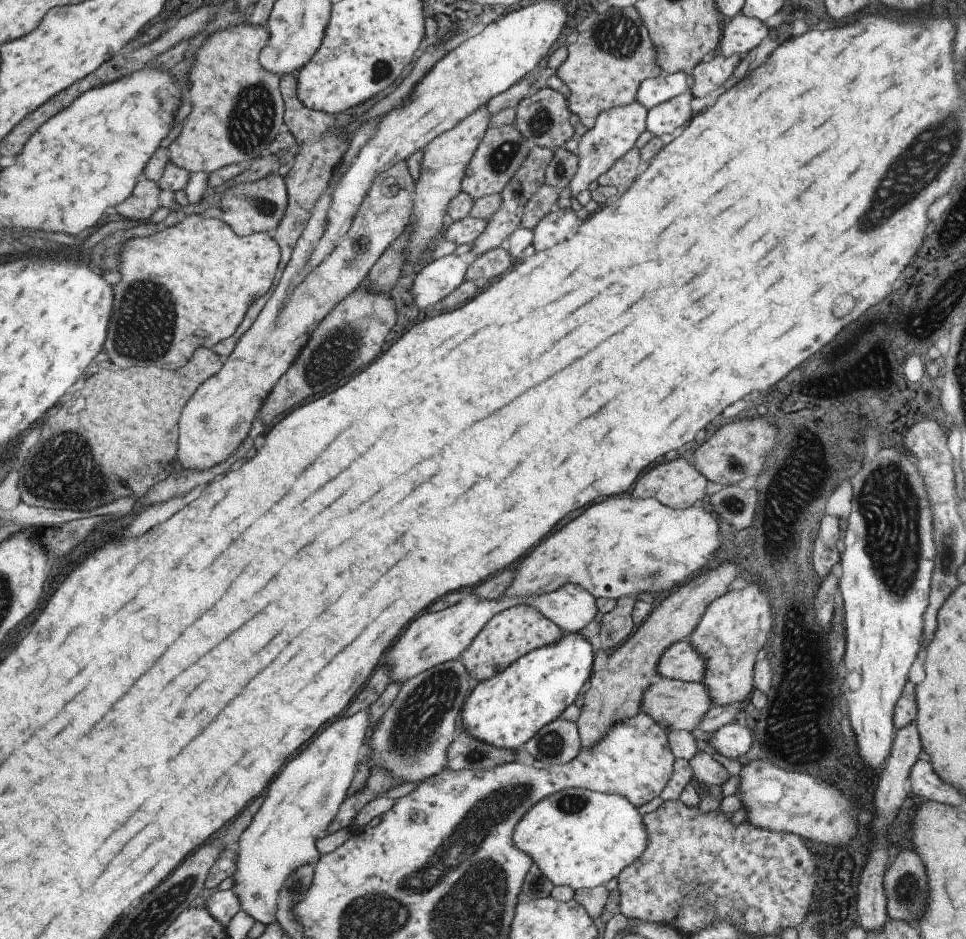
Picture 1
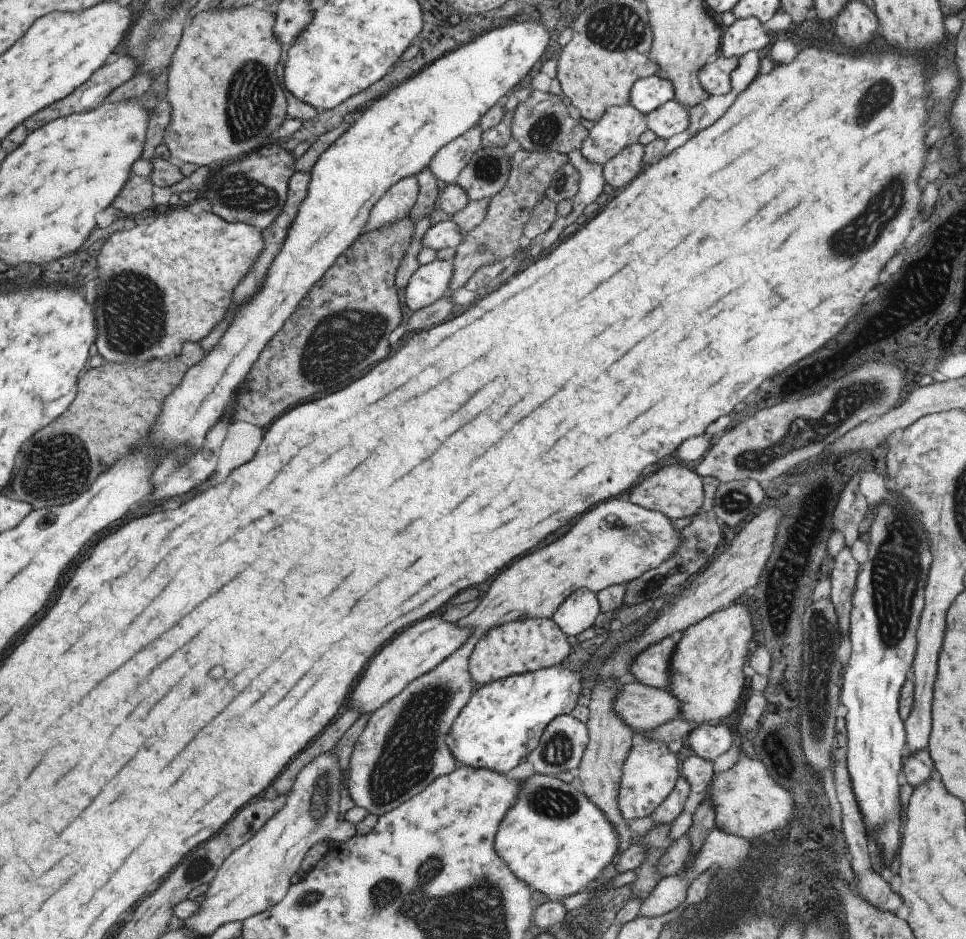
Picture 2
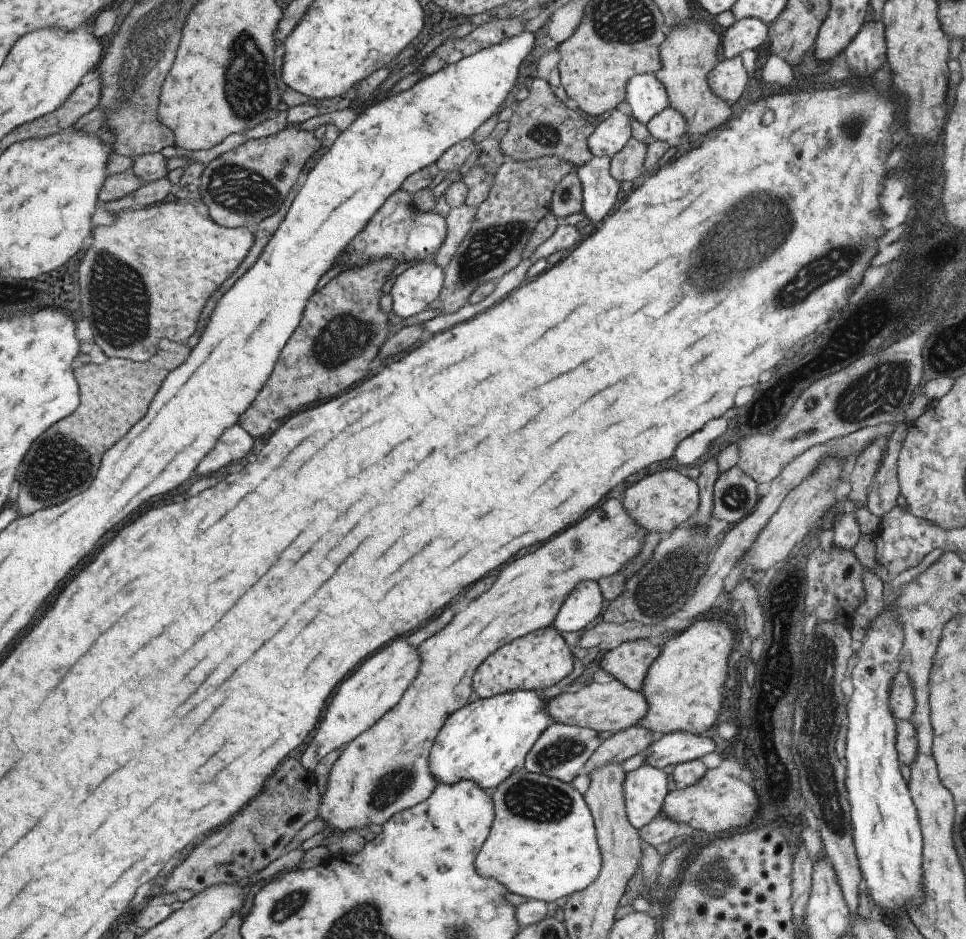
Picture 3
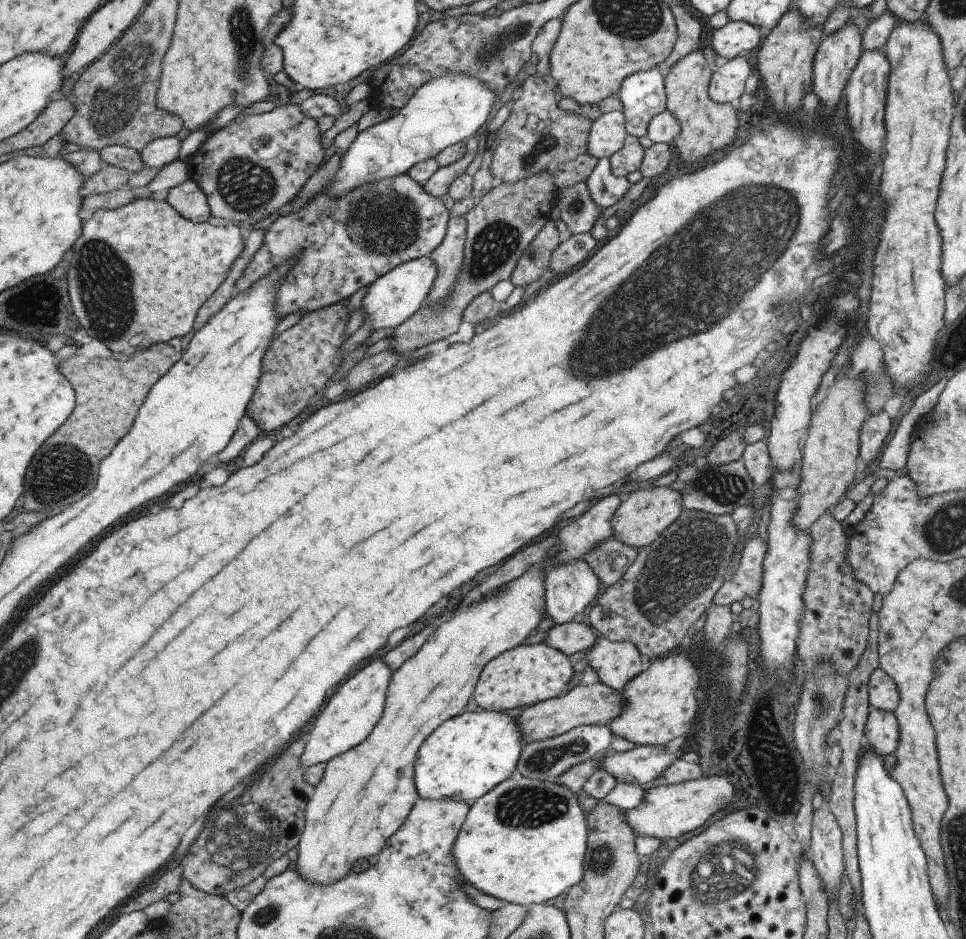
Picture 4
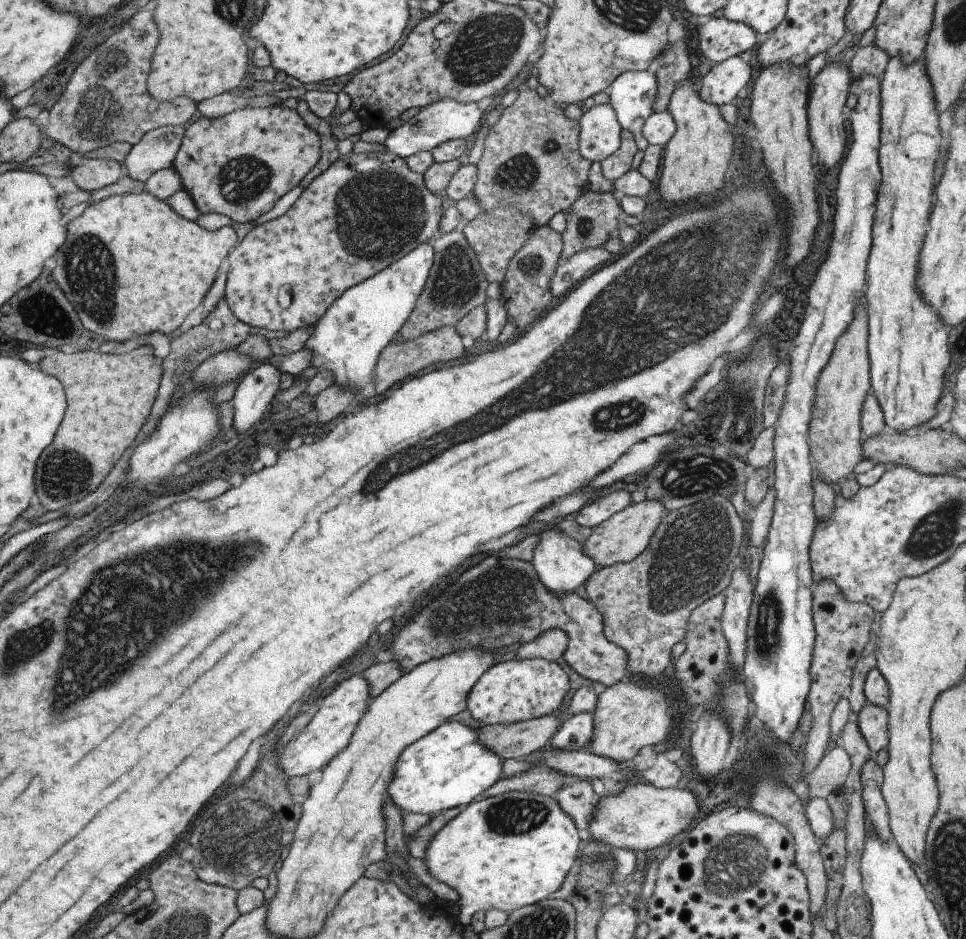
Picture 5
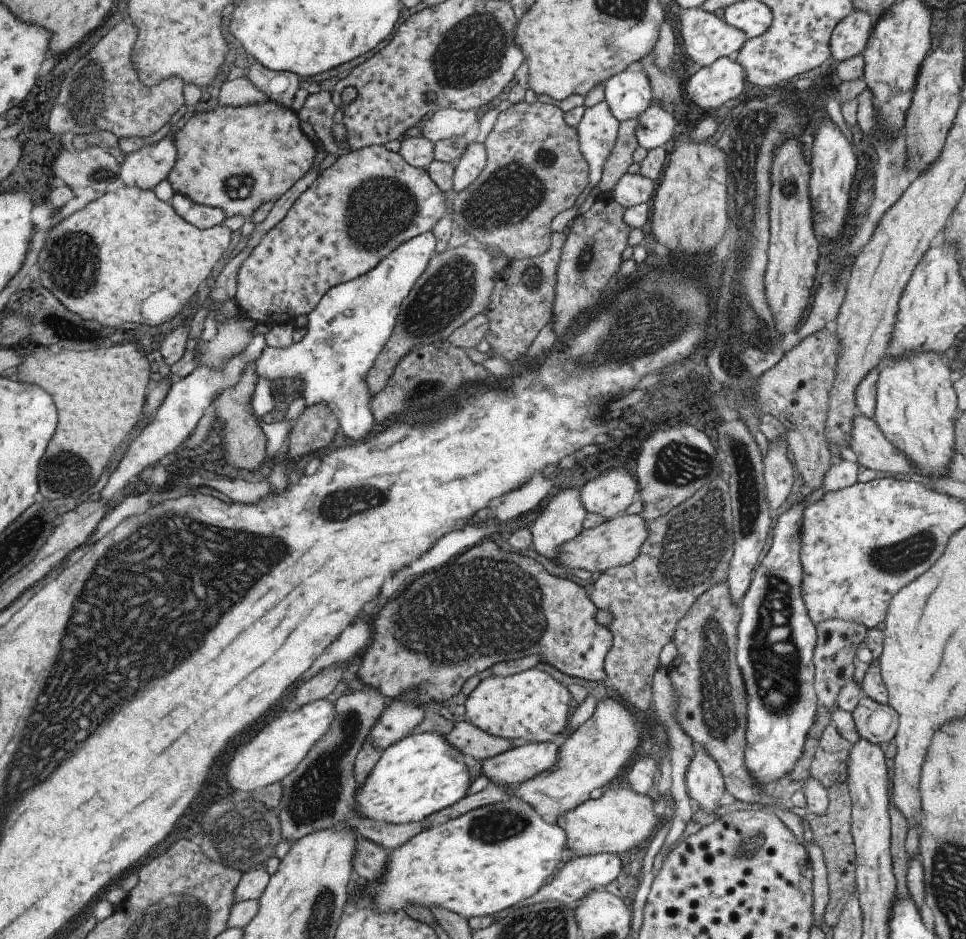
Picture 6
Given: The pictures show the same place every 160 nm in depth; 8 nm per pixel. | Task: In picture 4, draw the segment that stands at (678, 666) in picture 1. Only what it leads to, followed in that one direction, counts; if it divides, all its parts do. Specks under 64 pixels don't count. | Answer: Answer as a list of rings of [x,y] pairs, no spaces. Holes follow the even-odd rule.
[[[601,636],[585,652],[586,667],[593,669],[599,683],[618,693],[624,684],[647,665],[637,648],[627,641],[608,641]]]

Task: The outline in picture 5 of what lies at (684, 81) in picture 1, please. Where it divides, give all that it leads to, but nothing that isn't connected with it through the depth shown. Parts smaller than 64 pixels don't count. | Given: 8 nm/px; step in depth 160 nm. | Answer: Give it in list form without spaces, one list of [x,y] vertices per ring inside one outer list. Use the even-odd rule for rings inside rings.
[[[643,69],[641,71],[622,72],[613,80],[606,90],[609,97],[608,104],[611,105],[611,108],[614,110],[621,130],[625,129],[631,132],[637,150],[644,151],[648,145],[648,142],[642,135],[642,124],[644,120],[653,113],[651,111],[651,104],[655,96],[656,86],[655,75],[647,69]]]

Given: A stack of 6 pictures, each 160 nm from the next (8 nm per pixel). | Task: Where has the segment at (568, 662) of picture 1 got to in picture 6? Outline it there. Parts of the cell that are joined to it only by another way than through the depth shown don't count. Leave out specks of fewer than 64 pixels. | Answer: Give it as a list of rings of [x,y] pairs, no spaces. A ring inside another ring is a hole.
[[[407,735],[381,752],[379,760],[370,768],[360,788],[354,790],[354,812],[375,823],[417,823],[462,799],[467,795],[470,784],[463,755],[443,735]]]

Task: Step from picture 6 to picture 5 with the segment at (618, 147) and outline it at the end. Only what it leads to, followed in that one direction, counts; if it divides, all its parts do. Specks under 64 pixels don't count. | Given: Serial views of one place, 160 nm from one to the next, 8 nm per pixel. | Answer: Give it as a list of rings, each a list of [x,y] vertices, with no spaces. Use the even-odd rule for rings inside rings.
[[[684,36],[672,44],[673,52],[676,54],[675,62],[668,67],[659,67],[654,74],[657,86],[651,104],[653,113],[666,110],[673,91],[694,71],[689,66],[689,58],[687,58],[687,40],[688,38]],[[623,129],[620,132],[619,148],[611,156],[600,162],[600,171],[604,178],[614,182],[623,176],[630,169],[631,159],[636,150],[633,135],[628,130]]]

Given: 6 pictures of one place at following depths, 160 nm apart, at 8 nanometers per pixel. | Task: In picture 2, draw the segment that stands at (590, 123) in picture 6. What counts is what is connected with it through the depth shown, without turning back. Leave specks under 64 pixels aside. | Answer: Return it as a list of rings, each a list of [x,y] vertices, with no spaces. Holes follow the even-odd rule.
[[[630,104],[605,109],[582,139],[579,152],[588,161],[605,164],[646,130],[646,118]]]

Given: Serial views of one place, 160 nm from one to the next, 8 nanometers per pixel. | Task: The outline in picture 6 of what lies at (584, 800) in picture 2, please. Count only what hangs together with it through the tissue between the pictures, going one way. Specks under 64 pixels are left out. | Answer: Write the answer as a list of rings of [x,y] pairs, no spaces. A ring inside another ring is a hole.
[[[513,797],[507,798],[495,804],[488,804],[487,806],[470,810],[457,818],[448,820],[439,826],[421,830],[416,835],[408,838],[401,846],[388,853],[384,864],[384,872],[381,871],[374,881],[367,881],[366,885],[360,888],[360,896],[370,899],[372,908],[378,915],[394,913],[395,911],[405,912],[404,909],[408,905],[417,905],[428,909],[439,906],[446,911],[462,916],[463,919],[495,915],[499,911],[509,909],[514,904],[529,898],[545,881],[552,877],[552,874],[559,868],[559,859],[561,858],[561,852],[563,852],[564,842],[565,833],[555,823],[544,821],[528,804]]]

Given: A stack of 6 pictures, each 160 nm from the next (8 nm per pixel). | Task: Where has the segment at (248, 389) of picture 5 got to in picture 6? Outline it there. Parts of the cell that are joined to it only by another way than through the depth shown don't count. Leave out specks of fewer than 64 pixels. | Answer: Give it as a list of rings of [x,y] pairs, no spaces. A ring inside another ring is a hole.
[[[429,230],[398,244],[364,275],[329,287],[317,301],[315,308],[309,312],[305,325],[307,331],[300,342],[286,348],[265,345],[261,349],[256,360],[258,376],[269,386],[274,384],[275,379],[281,377],[299,377],[304,384],[301,395],[305,407],[319,403],[325,404],[332,409],[340,434],[347,436],[349,440],[363,440],[371,432],[374,422],[368,409],[370,396],[364,381],[366,372],[394,327],[401,301],[407,296],[433,254],[434,234]]]

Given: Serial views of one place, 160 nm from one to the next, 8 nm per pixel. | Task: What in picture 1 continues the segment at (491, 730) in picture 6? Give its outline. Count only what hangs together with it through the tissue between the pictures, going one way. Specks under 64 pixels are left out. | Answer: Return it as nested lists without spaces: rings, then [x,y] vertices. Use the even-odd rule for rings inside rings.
[[[523,605],[513,606],[497,612],[485,622],[485,626],[479,630],[471,644],[461,652],[460,660],[469,677],[478,681],[488,680],[501,670],[505,670],[519,656],[539,646],[557,642],[561,634],[562,631],[553,622],[546,620],[545,616],[535,608]]]

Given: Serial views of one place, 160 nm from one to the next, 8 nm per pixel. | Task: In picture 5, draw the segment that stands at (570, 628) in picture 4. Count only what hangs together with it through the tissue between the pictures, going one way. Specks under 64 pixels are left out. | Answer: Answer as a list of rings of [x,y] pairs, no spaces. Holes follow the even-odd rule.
[[[549,629],[542,632],[536,639],[528,643],[521,643],[514,653],[517,661],[543,659],[549,662],[557,660],[565,650],[568,638],[566,633],[559,629]]]

